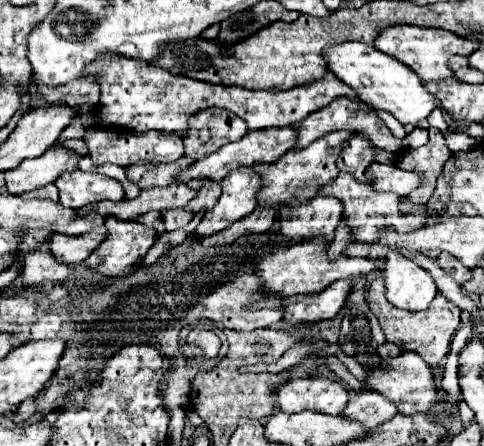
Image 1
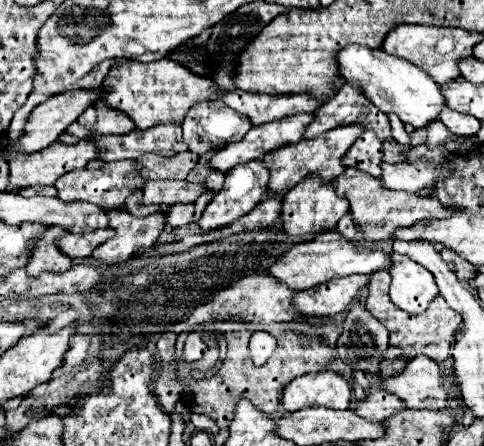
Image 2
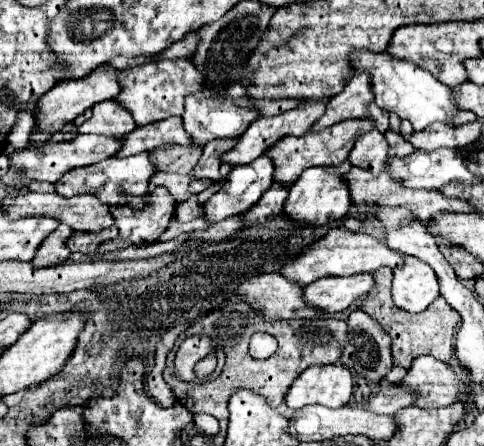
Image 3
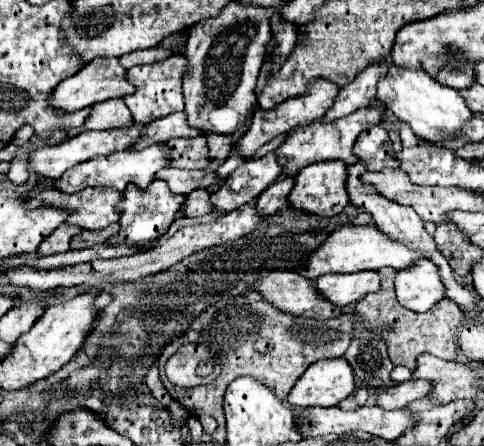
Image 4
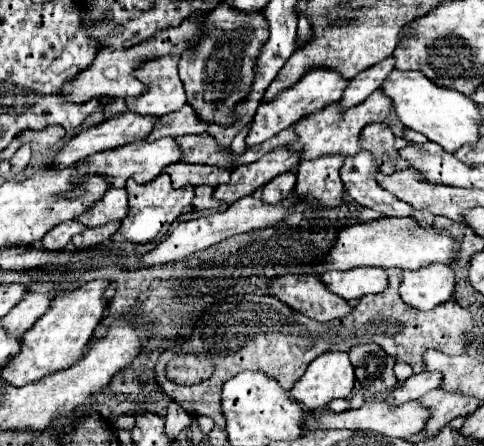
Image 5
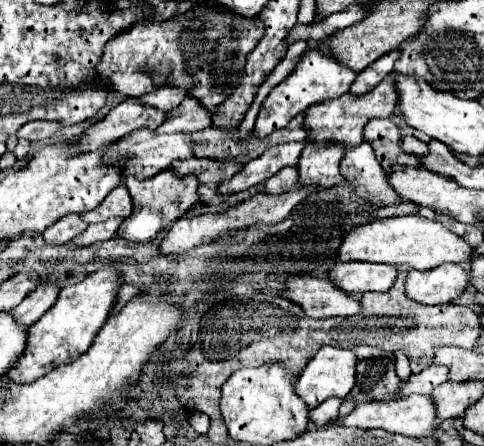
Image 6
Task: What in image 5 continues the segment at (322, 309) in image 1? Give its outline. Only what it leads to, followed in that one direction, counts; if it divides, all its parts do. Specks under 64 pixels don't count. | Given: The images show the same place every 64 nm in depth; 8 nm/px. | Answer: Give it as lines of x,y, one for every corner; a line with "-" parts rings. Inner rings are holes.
354,268
346,272
324,272
320,274
320,282
342,300
360,300
366,294
376,294
384,290
388,278
384,276
384,268

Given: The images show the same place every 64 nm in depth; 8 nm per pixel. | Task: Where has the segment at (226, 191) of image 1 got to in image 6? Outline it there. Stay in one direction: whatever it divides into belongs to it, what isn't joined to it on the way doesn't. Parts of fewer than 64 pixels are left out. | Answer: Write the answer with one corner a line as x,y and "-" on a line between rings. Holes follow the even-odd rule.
304,142
278,144
278,146
268,148
268,152
264,152
256,160
250,160
248,164
244,164
244,168
240,172
236,172
236,176
232,176
232,180
222,182
218,186
218,194
226,196
226,194
236,194
236,192
246,192
252,186
266,182
278,170
282,170
286,166
296,166
302,150
304,150

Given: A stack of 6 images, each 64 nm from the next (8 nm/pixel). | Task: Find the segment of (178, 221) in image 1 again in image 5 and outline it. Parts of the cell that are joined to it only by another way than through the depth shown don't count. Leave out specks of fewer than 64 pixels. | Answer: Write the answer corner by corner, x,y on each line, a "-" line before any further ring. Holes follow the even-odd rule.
200,186
200,188
194,188
194,200
192,200
192,208
198,210
198,212
204,212
204,210
214,210
218,208
218,200
212,200
212,192
214,188
208,188
208,186

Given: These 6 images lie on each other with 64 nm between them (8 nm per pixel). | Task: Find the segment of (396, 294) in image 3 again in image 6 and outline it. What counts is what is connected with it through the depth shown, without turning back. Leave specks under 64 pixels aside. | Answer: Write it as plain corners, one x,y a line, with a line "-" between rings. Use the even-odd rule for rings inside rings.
442,264
432,270
410,270
406,276
406,296
422,306
448,304
458,298
468,284
468,272
460,264

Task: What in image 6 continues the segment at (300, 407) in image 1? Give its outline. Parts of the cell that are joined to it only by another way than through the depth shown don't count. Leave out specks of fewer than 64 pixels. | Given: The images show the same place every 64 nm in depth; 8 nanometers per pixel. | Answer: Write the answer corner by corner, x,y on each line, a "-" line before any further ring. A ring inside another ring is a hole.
324,346
308,362
308,366
302,372
302,376
294,382
294,392
306,402
308,408
316,408
318,404
322,404
324,400
328,400
332,396
346,398
348,392
354,388
354,382
356,382
356,356
354,356
354,352
352,350

